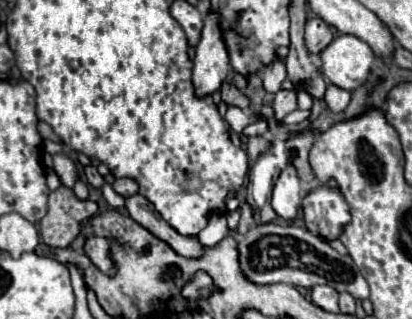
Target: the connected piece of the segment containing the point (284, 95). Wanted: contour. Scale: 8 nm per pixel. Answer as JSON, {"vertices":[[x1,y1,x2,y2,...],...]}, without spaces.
{"vertices":[[297,84,295,90,279,90,275,94,275,100,273,100,273,110,275,110,275,118,281,122,285,114,293,112,297,108,297,92,299,90,305,90,303,84]]}

